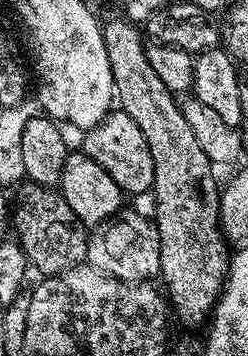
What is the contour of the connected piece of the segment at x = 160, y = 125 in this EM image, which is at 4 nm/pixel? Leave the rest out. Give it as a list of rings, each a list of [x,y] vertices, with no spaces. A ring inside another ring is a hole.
[[[125,18],[105,21],[102,24],[104,50],[108,50],[108,66],[112,66],[112,82],[114,83],[114,98],[117,107],[144,133],[144,142],[148,142],[148,150],[152,150],[154,163],[154,212],[152,219],[160,234],[160,280],[166,283],[165,295],[169,307],[178,315],[178,320],[188,327],[197,324],[205,325],[214,310],[214,303],[222,292],[226,282],[226,273],[230,270],[232,259],[231,249],[226,249],[228,240],[223,235],[221,226],[221,210],[219,208],[220,184],[214,181],[215,165],[210,163],[208,154],[196,142],[196,134],[192,134],[192,126],[182,113],[182,105],[176,99],[175,93],[164,86],[164,81],[152,71],[146,53],[147,43],[137,23]]]

